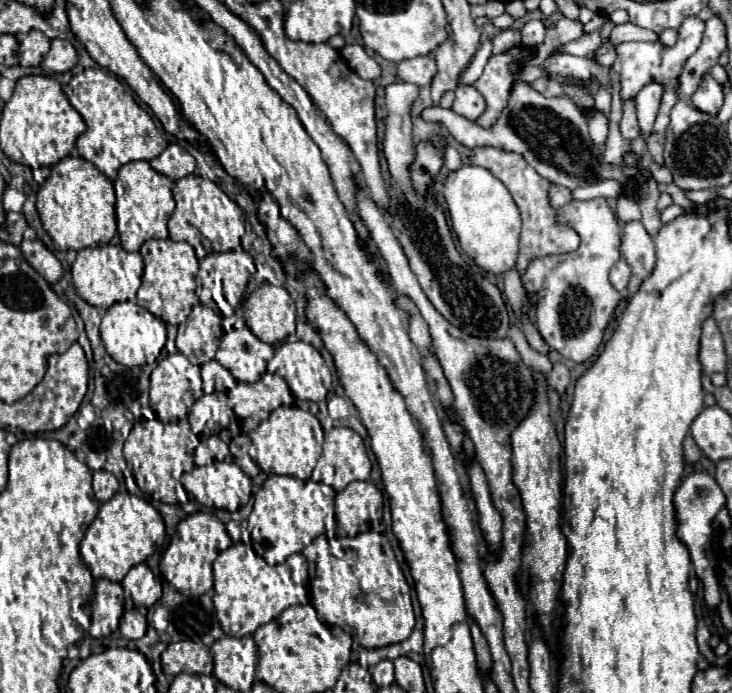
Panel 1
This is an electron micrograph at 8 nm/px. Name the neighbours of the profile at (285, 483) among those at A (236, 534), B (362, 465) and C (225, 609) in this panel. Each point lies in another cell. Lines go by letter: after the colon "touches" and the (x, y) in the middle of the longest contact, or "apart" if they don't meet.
A: touches (249, 532)
B: touches (324, 483)
C: touches (269, 563)

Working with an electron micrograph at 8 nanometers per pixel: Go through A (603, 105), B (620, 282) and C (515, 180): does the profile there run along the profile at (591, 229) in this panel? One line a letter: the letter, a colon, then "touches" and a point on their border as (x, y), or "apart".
A: apart
B: touches (610, 280)
C: touches (558, 254)

